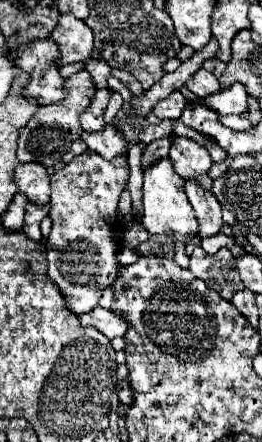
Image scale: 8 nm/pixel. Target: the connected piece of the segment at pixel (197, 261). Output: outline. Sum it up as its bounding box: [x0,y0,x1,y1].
[189,246,243,300]

